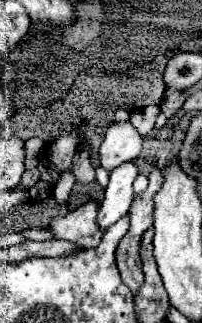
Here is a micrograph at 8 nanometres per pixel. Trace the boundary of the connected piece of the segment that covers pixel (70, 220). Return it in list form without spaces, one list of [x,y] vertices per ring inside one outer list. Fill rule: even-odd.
[[[87,202],[63,218],[51,220],[49,228],[55,238],[69,240],[81,248],[95,248],[103,238],[103,230],[97,224],[99,202]]]

